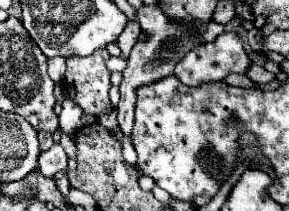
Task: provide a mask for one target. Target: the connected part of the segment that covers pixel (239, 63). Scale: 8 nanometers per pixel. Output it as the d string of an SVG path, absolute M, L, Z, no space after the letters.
M222 33L216 37L212 43L202 43L196 49L192 49L174 69L174 75L184 83L184 85L204 85L204 83L214 83L214 81L224 81L230 73L246 73L250 69L252 61L250 55L244 51L242 39L238 33Z

